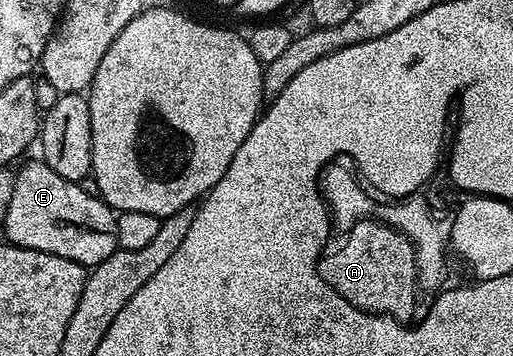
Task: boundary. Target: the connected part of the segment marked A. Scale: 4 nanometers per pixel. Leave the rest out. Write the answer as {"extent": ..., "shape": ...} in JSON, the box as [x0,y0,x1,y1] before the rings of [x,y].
{"extent":[320,224,412,308],"shape":[[[360,224],[328,260],[320,261],[324,263],[320,277],[351,304],[364,304],[364,308],[408,308],[408,304],[412,304],[412,247],[396,228],[388,232],[388,228],[376,228],[376,224]]]}

